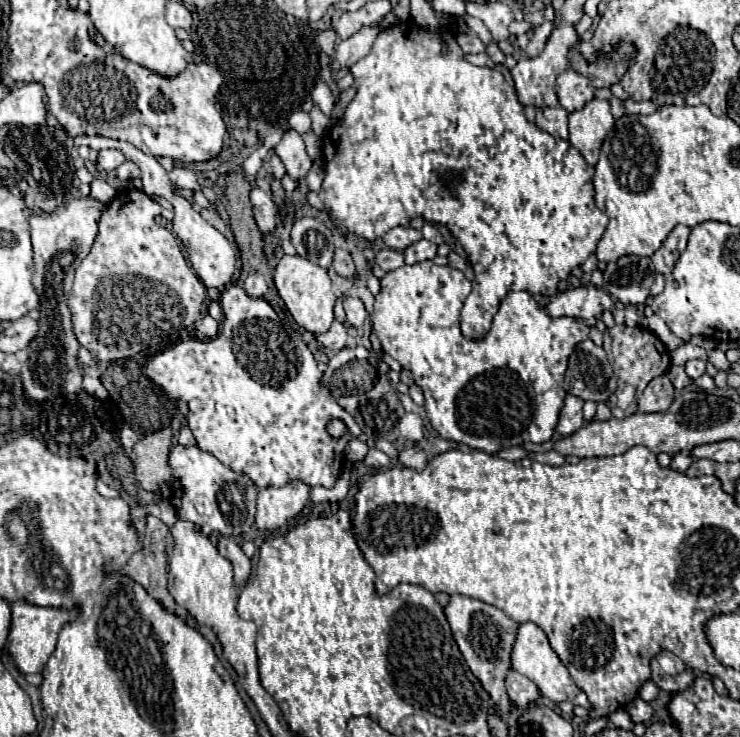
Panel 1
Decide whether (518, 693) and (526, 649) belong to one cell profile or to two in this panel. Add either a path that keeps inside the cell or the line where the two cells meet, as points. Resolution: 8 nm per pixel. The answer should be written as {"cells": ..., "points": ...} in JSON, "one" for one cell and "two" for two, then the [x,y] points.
{"cells":"two","points":[[512,668],[521,673],[521,675],[531,679],[539,688],[540,695]]}

